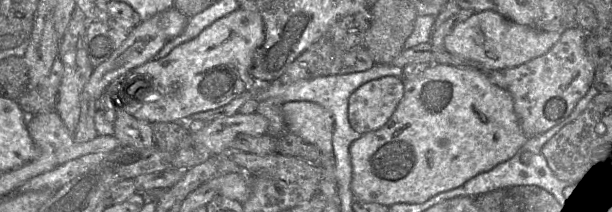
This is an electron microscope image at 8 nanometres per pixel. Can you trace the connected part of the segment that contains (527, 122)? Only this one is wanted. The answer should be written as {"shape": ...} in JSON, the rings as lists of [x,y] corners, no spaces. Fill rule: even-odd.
{"shape":[[[579,26],[568,28],[546,54],[522,65],[487,74],[493,84],[512,95],[515,113],[528,139],[564,121],[593,87],[595,67],[585,50],[586,38],[587,33]]]}

